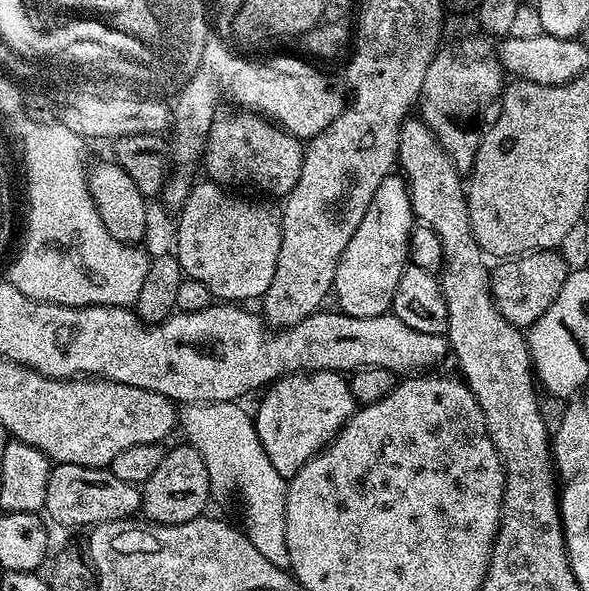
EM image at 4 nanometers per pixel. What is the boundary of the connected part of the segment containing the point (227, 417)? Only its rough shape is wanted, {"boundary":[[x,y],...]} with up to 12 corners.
{"boundary":[[238,403],[189,404],[177,424],[212,489],[243,499],[249,542],[290,569],[288,477]]}

